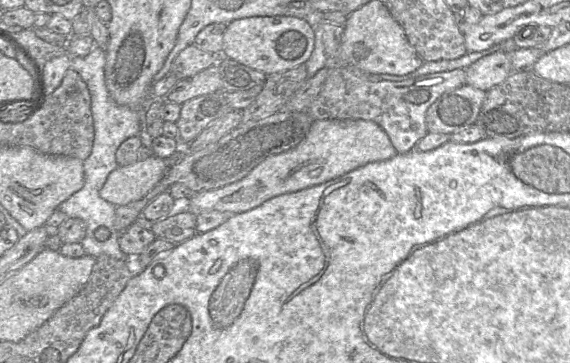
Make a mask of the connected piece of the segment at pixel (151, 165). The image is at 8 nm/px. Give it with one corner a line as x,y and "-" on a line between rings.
154,155
126,166
118,165
108,175
100,196
116,206
140,200
161,180
168,168
167,160

